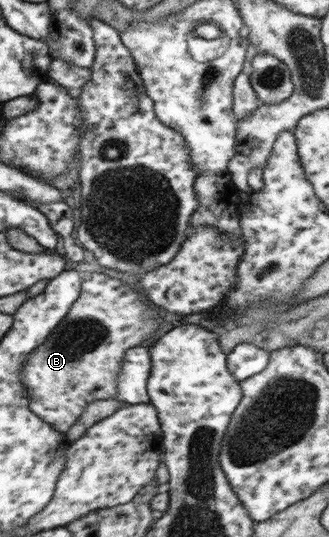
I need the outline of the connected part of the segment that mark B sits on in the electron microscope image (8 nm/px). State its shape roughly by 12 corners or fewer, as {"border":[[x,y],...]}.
{"border":[[86,275],[81,300],[20,368],[59,433],[114,398],[123,353],[162,320],[131,286]]}

